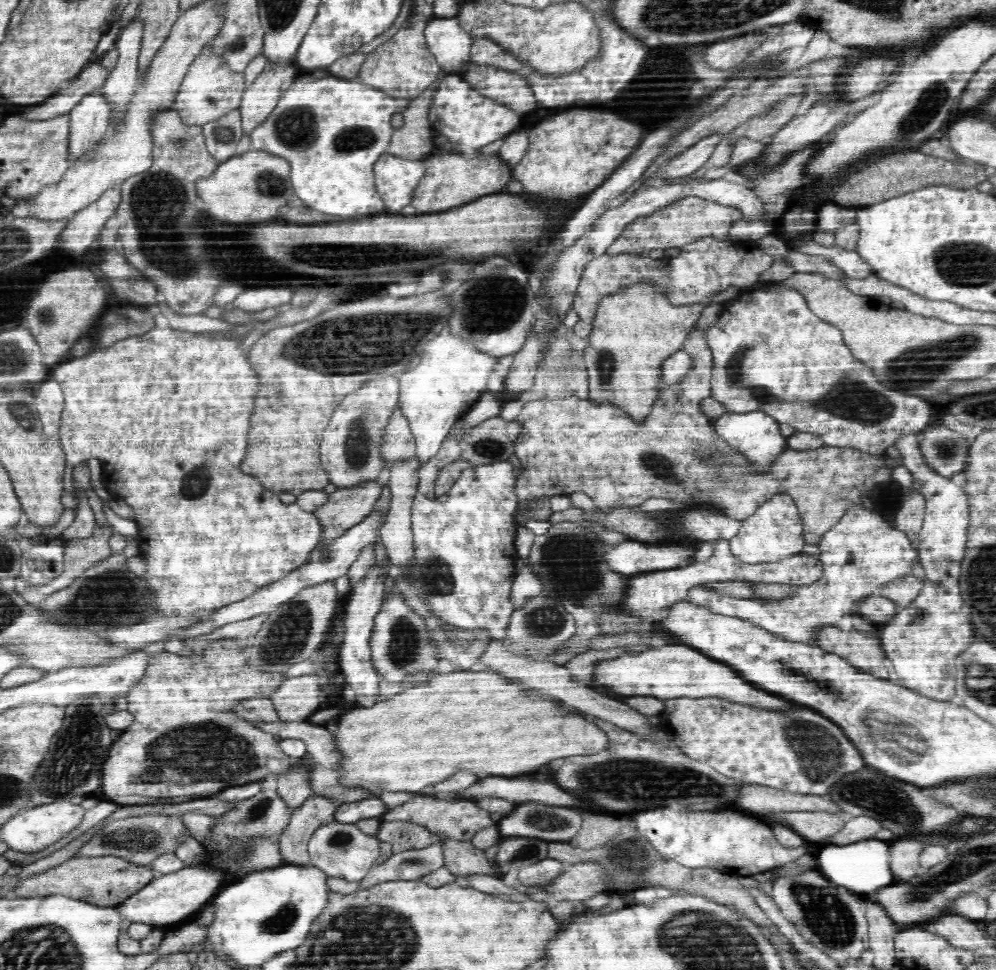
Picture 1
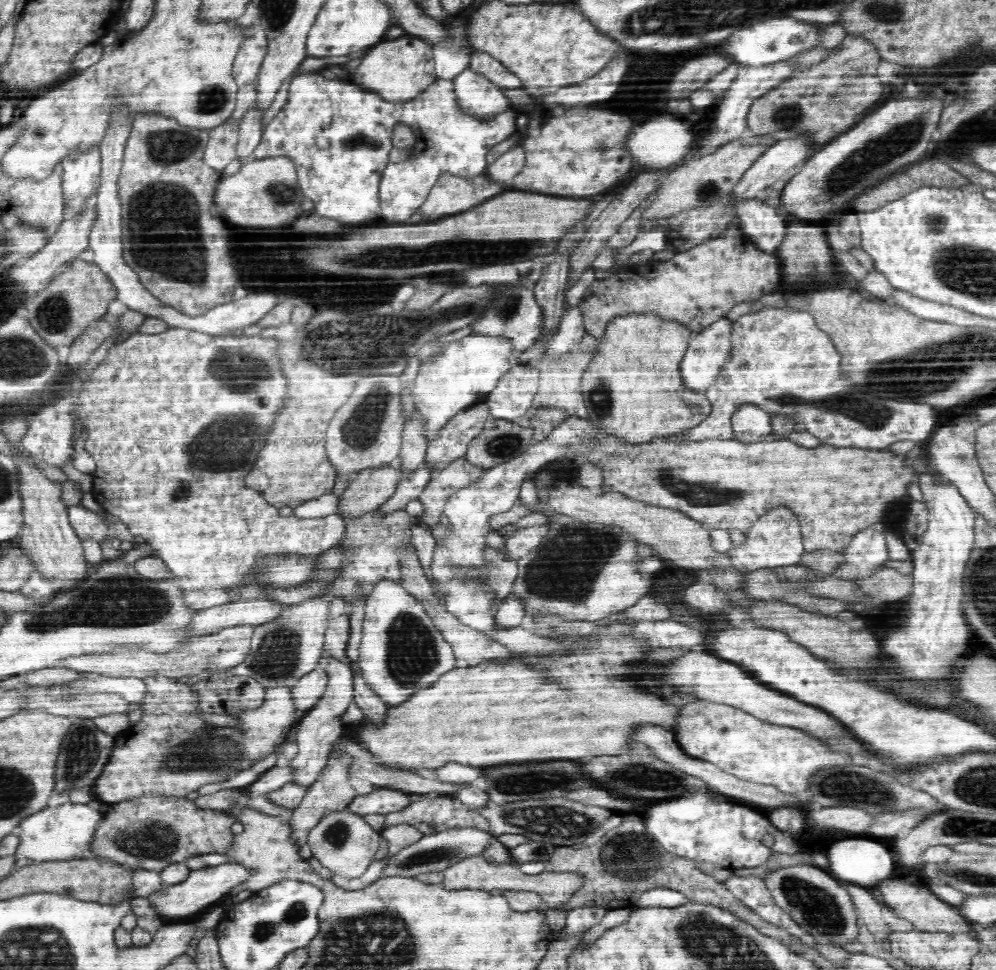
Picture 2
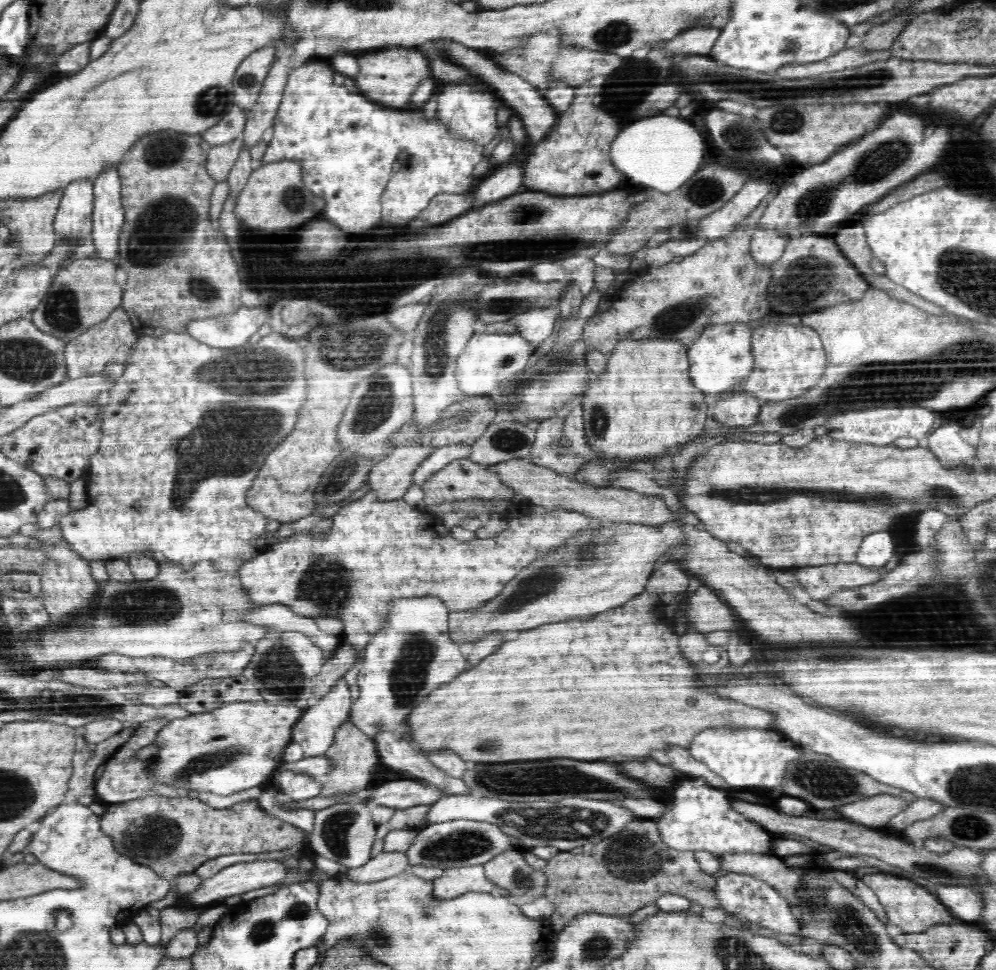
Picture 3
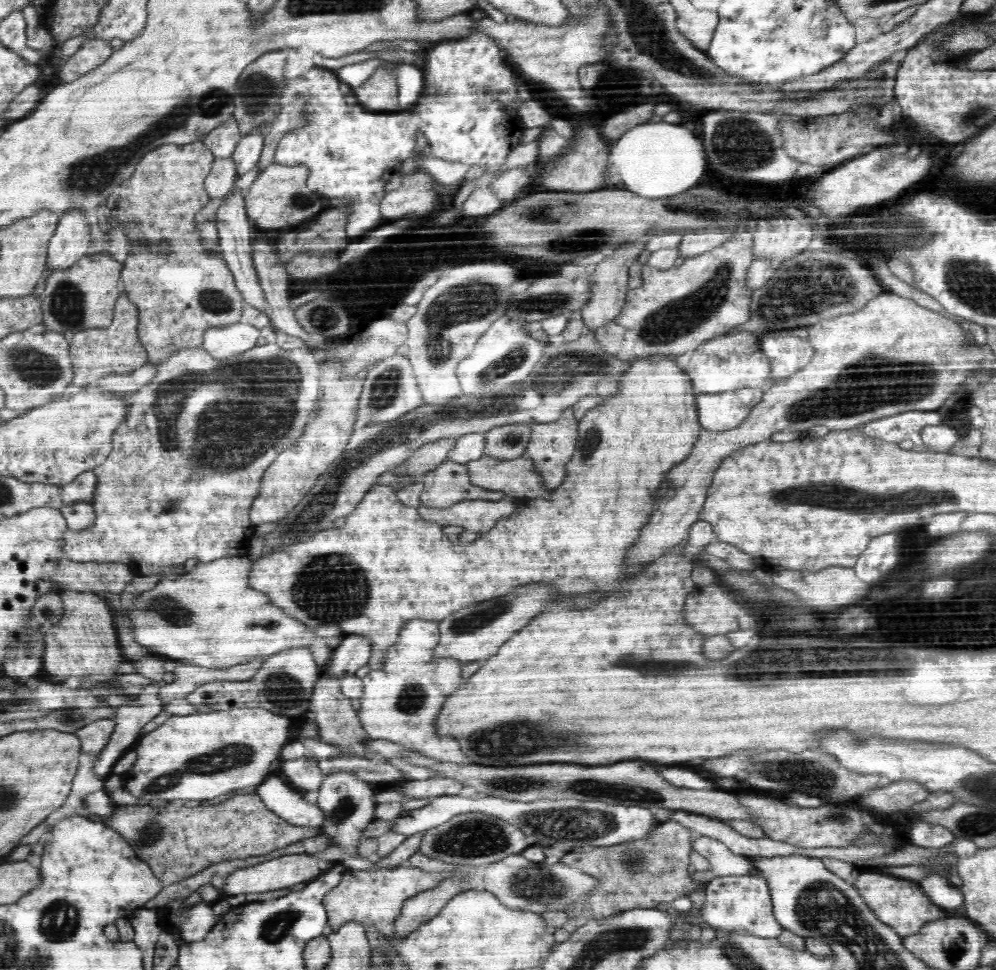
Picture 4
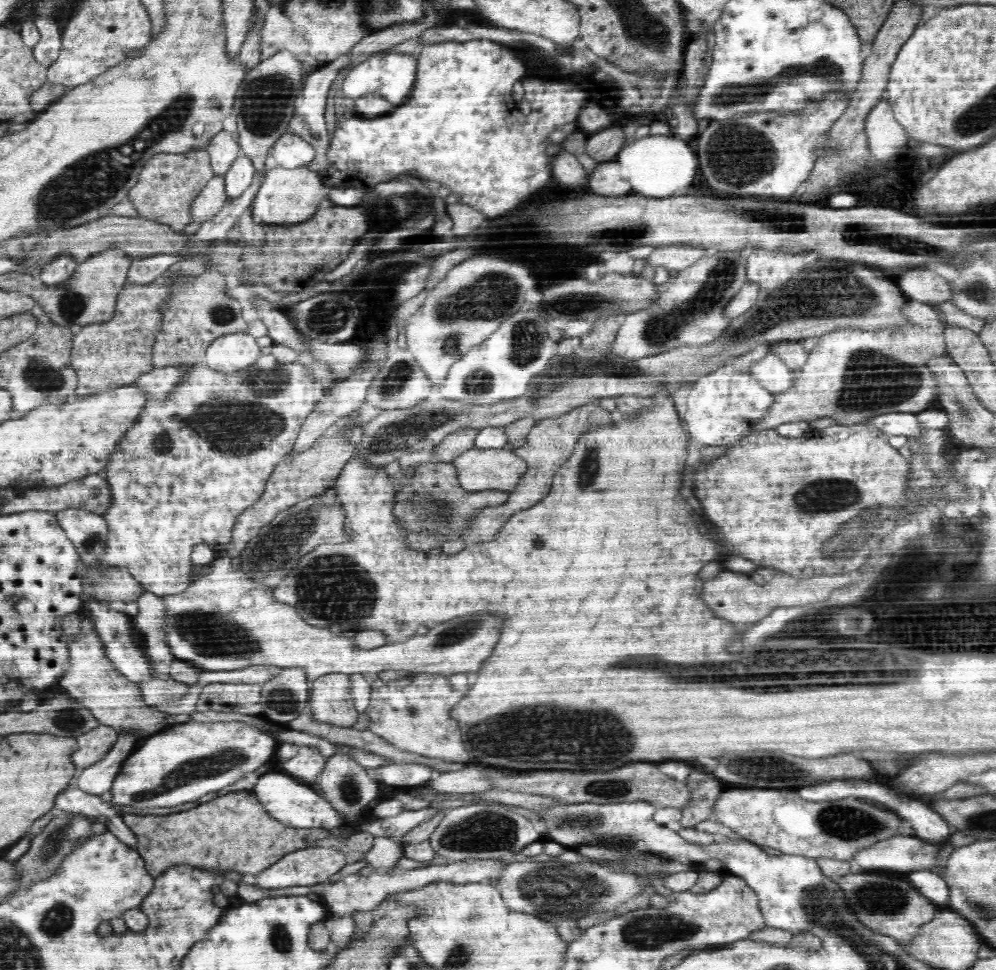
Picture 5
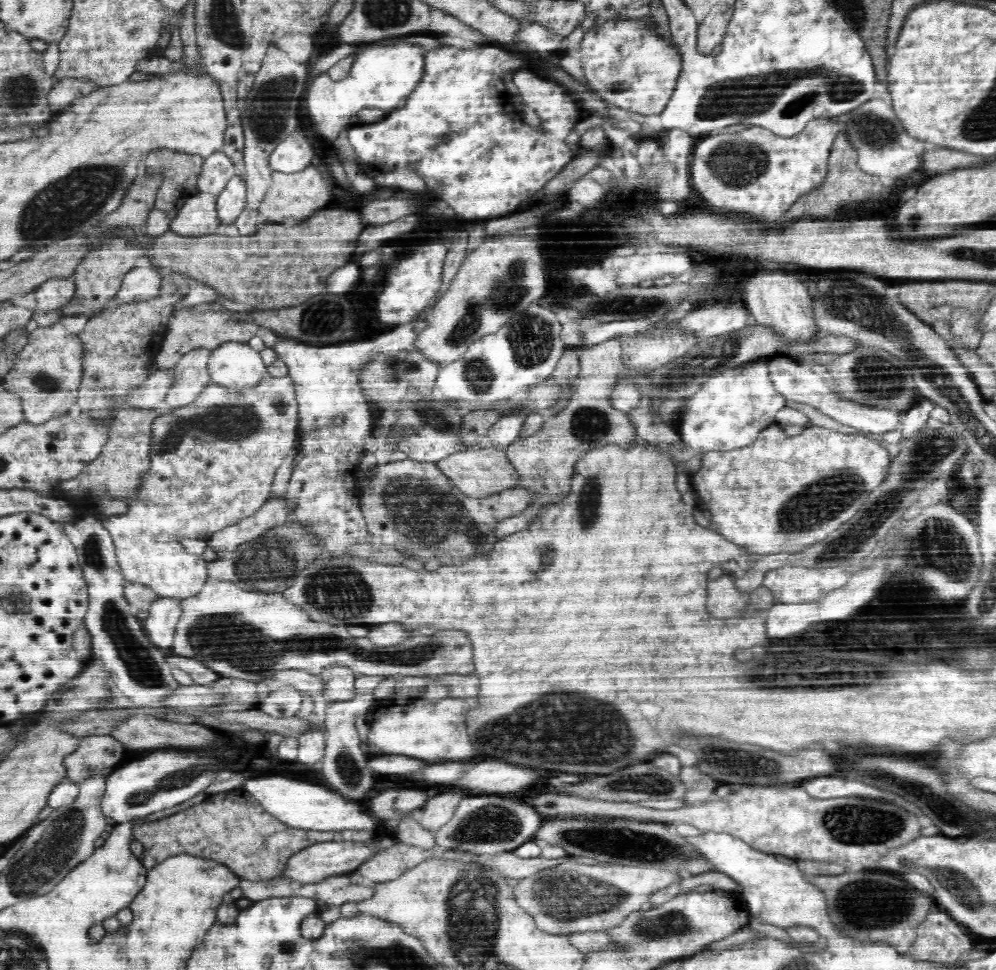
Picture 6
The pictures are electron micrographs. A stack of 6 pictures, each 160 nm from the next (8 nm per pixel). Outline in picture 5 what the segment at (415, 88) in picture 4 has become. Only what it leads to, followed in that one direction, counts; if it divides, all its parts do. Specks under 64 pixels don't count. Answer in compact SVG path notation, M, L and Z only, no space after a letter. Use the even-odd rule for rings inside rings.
M398 52L373 53L355 63L343 80L341 98L358 100L366 92L380 92L382 97L392 104L401 105L409 98L416 82L416 58L410 54Z

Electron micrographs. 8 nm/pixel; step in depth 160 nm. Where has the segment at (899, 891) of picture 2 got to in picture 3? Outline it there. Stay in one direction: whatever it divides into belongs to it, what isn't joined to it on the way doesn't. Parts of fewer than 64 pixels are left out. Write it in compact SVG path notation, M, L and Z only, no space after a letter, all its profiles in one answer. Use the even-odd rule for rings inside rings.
M865 874L861 880L875 892L884 908L889 924L896 924L904 933L919 933L934 925L956 923L956 918L950 914L949 908L942 904L934 893L926 890L919 881L912 877L906 879L892 876L892 874Z

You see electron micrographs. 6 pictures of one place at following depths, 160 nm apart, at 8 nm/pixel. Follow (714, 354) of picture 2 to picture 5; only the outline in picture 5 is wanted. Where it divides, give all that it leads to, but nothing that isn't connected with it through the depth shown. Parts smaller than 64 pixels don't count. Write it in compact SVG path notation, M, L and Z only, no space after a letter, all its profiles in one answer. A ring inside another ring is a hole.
M769 351L768 356L752 362L748 366L748 374L758 380L764 389L773 393L784 392L786 384L792 386L790 382L794 377L790 368L786 368L786 364L782 364L782 360L778 360L778 356L774 356L772 351Z

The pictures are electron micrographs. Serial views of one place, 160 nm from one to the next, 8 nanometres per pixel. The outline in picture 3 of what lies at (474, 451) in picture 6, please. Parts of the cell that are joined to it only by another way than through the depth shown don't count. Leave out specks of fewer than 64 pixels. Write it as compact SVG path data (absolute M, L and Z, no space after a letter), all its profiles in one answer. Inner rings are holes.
M530 459L509 460L489 465L488 469L501 478L504 486L510 485L512 492L522 494L528 502L541 508L580 512L584 516L603 523L642 524L642 526L660 528L660 526L676 522L676 516L673 516L673 512L666 506L664 499L658 495L640 494L616 487L582 484L575 478L562 476L549 468L535 465Z

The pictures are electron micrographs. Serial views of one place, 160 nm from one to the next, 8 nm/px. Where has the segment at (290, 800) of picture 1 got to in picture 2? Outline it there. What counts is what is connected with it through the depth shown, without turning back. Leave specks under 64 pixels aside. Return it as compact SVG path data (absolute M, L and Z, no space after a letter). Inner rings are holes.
M328 655L321 657L319 666L328 673L328 686L316 706L296 724L296 738L294 740L298 744L299 752L290 764L290 767L295 771L293 783L300 784L305 788L310 788L318 780L321 770L326 766L332 746L343 737L345 726L341 717L354 698L353 676L350 665L337 661L332 655Z

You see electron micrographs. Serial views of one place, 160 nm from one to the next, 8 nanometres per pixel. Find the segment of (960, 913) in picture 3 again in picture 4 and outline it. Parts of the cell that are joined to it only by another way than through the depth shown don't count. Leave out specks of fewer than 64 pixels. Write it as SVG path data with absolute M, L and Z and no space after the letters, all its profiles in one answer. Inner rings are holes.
M932 873L917 884L934 904L945 910L961 910L963 905L962 888L954 886L946 877Z

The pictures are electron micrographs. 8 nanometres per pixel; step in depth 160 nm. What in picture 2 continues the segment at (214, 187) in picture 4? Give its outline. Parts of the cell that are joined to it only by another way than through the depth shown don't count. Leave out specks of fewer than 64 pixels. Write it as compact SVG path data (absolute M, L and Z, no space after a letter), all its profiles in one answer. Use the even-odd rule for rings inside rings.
M227 120L220 126L209 129L210 136L203 154L203 160L210 168L224 170L237 158L239 124L236 120Z

